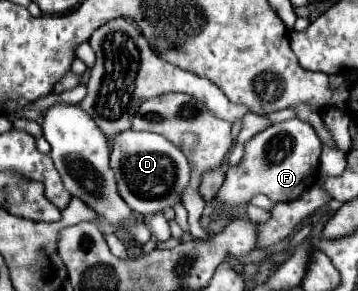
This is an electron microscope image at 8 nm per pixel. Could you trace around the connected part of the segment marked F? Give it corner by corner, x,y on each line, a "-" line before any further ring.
293,118
273,124
245,144
245,154
239,164
227,170
217,200
233,208
247,204
257,194
265,194
273,202
297,200
313,184
313,174
317,180
319,156
321,156
319,136
309,122

